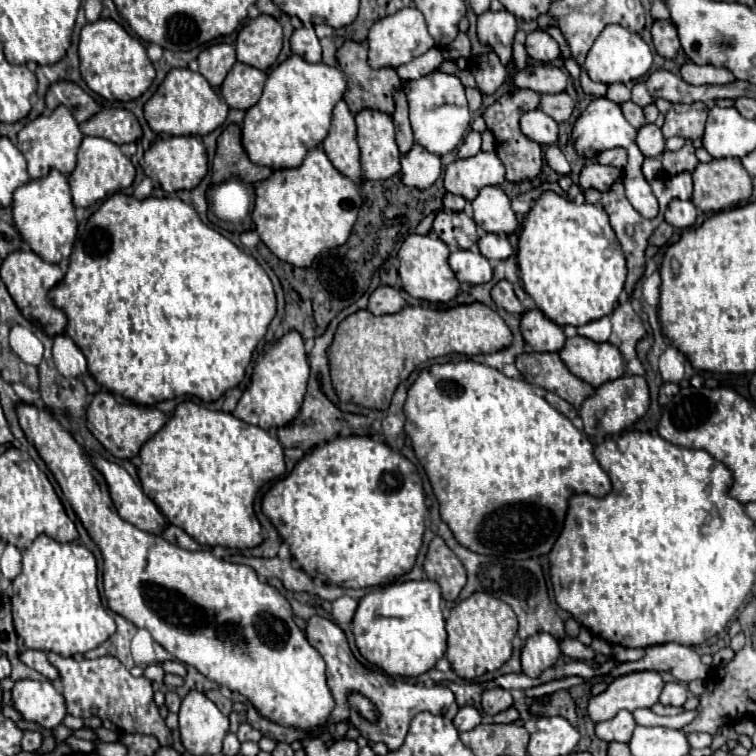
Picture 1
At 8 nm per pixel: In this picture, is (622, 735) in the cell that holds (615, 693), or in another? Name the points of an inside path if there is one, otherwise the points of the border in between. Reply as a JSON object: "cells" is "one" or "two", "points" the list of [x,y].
{"cells":"two","points":[[595,723],[611,720],[612,718],[614,718],[614,716],[616,716],[616,714],[618,714],[620,710],[629,710],[632,713]]}

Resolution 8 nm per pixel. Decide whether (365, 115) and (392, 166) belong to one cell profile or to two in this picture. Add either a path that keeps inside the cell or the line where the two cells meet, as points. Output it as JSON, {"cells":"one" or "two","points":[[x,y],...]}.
{"cells":"one","points":[[378,142]]}

